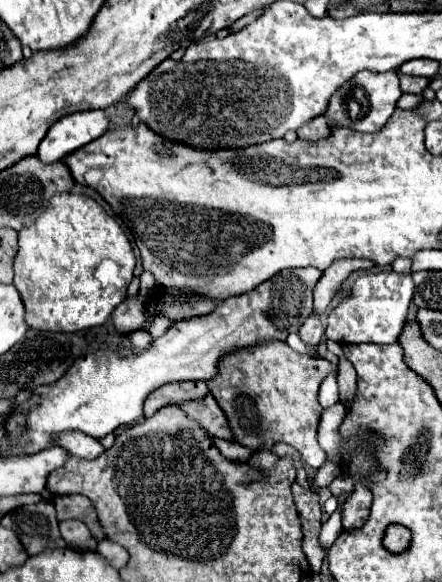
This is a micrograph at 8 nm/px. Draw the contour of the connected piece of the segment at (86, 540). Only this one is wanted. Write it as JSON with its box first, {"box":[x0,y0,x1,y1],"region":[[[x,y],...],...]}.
{"box":[59,519,97,551],"region":[[[79,519],[61,521],[59,529],[61,529],[61,537],[65,539],[67,547],[79,549],[79,551],[95,551],[97,549],[97,541],[93,539],[93,535],[89,533],[89,529],[83,521],[79,521]]]}

